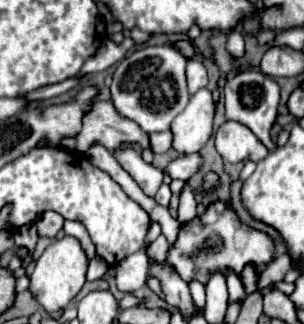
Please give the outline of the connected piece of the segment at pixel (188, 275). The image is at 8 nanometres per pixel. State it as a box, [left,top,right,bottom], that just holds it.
[168,202,274,284]

